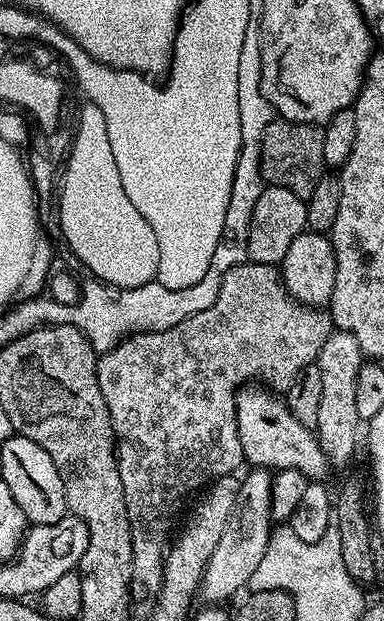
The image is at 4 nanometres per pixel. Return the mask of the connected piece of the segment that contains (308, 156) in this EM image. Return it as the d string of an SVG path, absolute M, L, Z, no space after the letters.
M275 118L268 122L260 142L260 166L267 185L283 187L303 198L316 190L316 182L327 171L324 162L324 134L317 124L297 124L291 120Z

